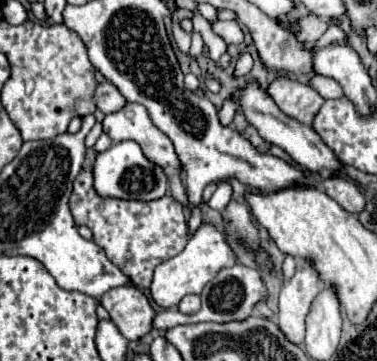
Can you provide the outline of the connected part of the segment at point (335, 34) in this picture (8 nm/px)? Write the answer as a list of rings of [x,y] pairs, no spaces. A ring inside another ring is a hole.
[[[330,26],[330,28],[326,30],[326,34],[316,42],[314,50],[316,50],[316,48],[322,48],[322,46],[328,46],[328,44],[332,44],[332,42],[342,42],[342,40],[346,40],[346,34],[344,34],[338,26]]]

